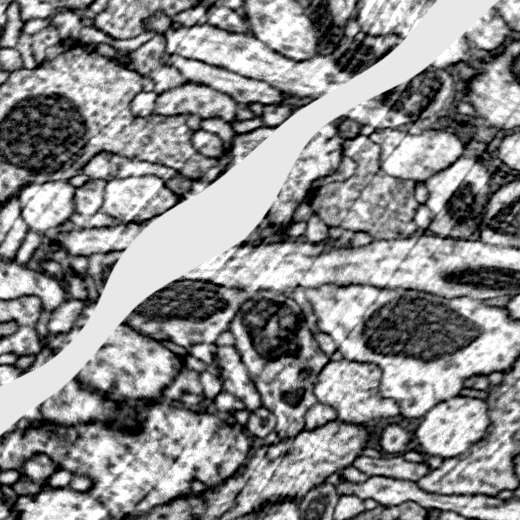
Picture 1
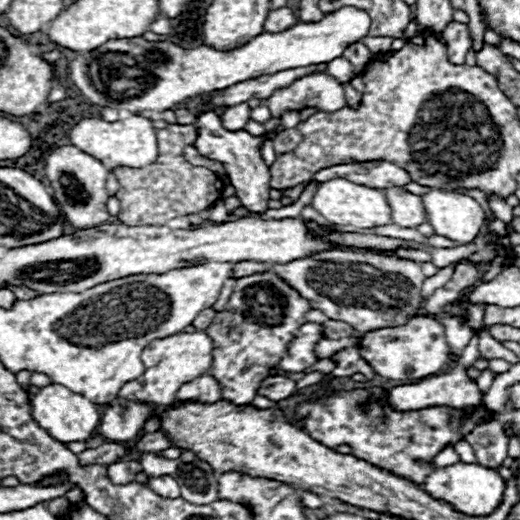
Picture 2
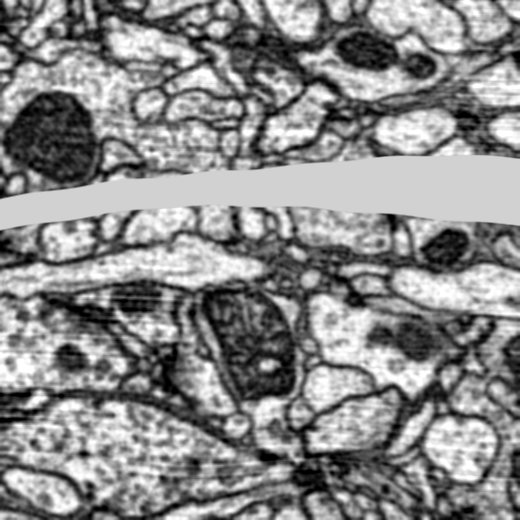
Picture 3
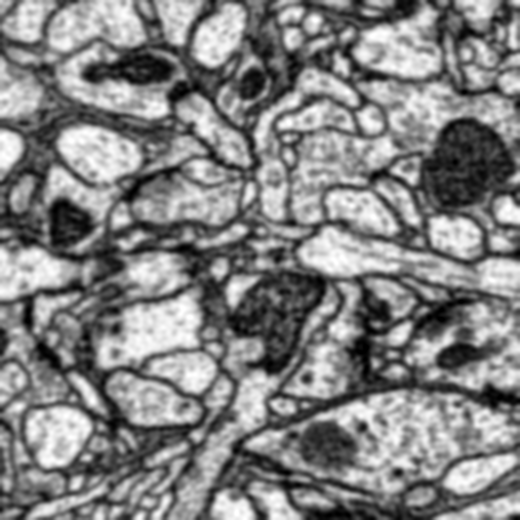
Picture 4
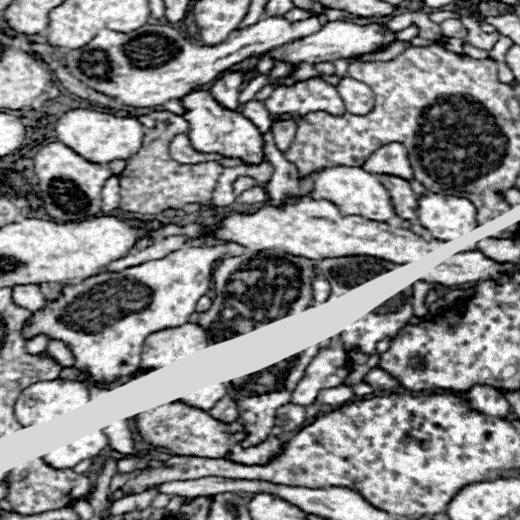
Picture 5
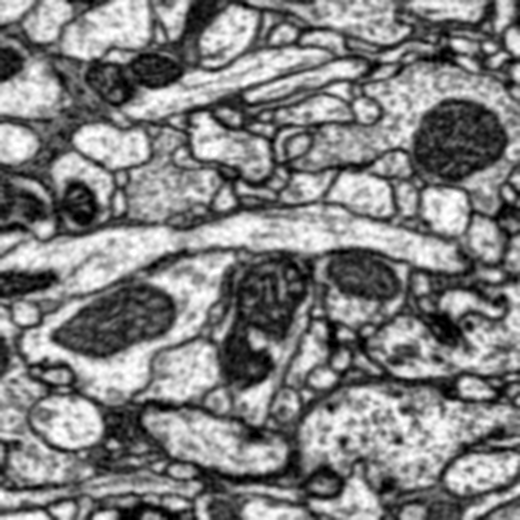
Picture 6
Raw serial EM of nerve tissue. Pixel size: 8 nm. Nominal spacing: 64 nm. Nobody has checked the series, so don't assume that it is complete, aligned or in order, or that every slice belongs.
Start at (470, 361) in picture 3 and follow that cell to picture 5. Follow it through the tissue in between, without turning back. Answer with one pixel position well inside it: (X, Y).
(37, 345)

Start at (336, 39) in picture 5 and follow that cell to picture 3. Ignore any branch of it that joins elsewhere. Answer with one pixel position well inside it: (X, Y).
(123, 40)

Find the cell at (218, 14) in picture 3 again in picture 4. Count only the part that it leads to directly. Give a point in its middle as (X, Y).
(293, 15)

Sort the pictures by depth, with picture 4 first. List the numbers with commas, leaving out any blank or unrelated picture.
4, 3, 5, 6, 1, 2

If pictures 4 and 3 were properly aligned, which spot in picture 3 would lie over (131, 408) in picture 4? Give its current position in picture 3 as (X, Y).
(383, 425)

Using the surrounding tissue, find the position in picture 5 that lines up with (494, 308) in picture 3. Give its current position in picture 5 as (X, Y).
(21, 276)

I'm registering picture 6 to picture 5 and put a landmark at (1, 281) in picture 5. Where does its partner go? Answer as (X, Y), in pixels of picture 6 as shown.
(6, 302)

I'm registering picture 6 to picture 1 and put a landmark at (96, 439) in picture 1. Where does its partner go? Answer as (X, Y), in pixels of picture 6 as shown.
(443, 411)

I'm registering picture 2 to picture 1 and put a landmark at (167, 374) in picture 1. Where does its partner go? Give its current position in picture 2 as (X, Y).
(378, 357)

